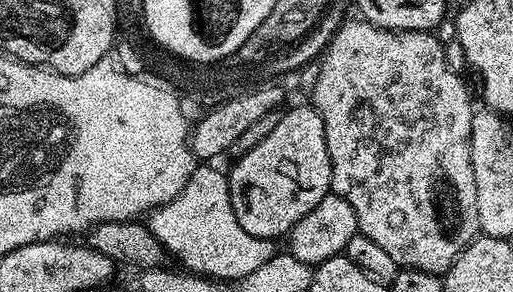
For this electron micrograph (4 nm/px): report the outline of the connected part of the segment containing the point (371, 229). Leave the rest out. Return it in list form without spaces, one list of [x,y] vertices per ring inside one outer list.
[[[356,17],[353,23],[344,23],[336,31],[336,36],[328,43],[324,59],[319,60],[318,81],[310,88],[311,106],[322,117],[326,129],[326,149],[330,153],[332,170],[331,194],[350,201],[354,217],[358,217],[359,234],[370,237],[381,249],[394,257],[397,268],[418,269],[431,275],[443,276],[444,272],[467,247],[481,234],[478,221],[478,189],[474,185],[474,165],[470,161],[470,129],[472,128],[472,95],[464,84],[464,79],[448,64],[445,44],[430,31],[388,31],[384,27],[375,27]]]

